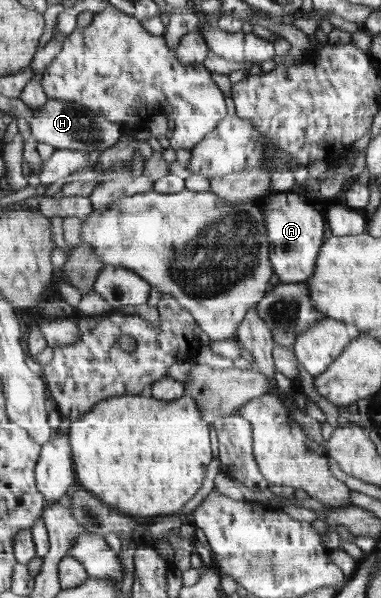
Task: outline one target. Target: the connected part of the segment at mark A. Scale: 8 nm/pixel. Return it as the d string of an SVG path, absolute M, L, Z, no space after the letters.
M298 189L266 195L262 208L270 240L270 260L279 281L284 283L308 281L316 271L320 249L328 233L327 218L315 209Z

